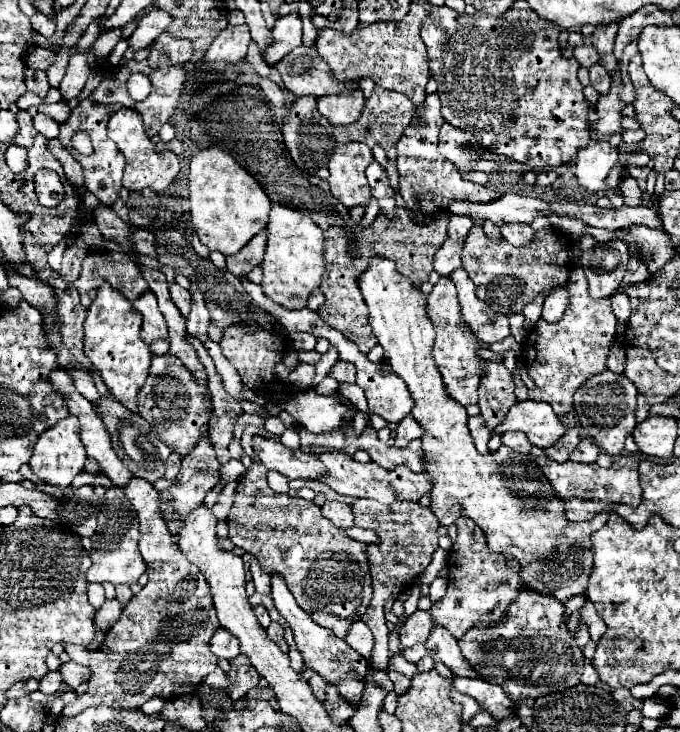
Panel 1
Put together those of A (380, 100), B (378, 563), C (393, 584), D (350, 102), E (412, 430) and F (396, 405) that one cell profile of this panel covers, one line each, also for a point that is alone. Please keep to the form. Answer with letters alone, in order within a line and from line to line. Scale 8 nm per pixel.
A
B C
D
E
F

